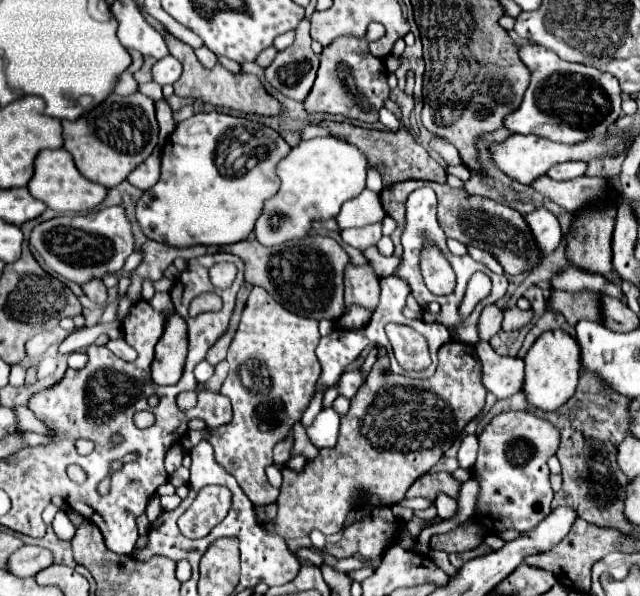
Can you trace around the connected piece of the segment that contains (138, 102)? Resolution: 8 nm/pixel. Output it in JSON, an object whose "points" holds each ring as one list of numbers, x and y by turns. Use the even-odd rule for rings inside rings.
{"points":[[138,91,132,95,126,95,126,97,122,97,118,93,110,93,100,105,96,105,88,113,84,113,80,119,62,121,62,127,64,127,64,149,72,153,78,171,86,179,100,183,108,189,120,185,128,177,128,173,132,169,136,169,154,151,154,147,158,143,158,121,156,121,156,113,154,113,154,101]]}

